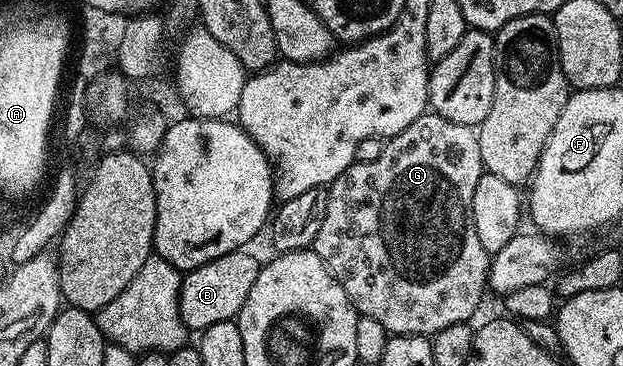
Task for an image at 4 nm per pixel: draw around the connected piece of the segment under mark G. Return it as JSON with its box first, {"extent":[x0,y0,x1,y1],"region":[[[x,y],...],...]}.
{"extent":[313,114,491,338],"region":[[[425,114],[417,118],[401,134],[390,137],[384,143],[381,154],[373,158],[373,162],[364,160],[351,164],[345,174],[341,174],[326,189],[327,205],[325,206],[325,218],[321,222],[321,230],[317,230],[317,238],[313,245],[313,251],[321,262],[337,278],[339,285],[345,290],[349,302],[354,306],[360,316],[374,318],[385,326],[385,330],[391,336],[426,336],[428,338],[435,333],[445,330],[445,326],[468,323],[471,315],[479,308],[483,300],[483,292],[487,287],[487,271],[491,265],[491,256],[481,246],[477,238],[477,230],[473,226],[471,217],[471,203],[473,202],[473,190],[477,190],[477,182],[481,182],[485,169],[481,162],[481,146],[479,145],[479,133],[470,124],[458,124],[449,122],[449,118],[441,118],[434,114]]]}

